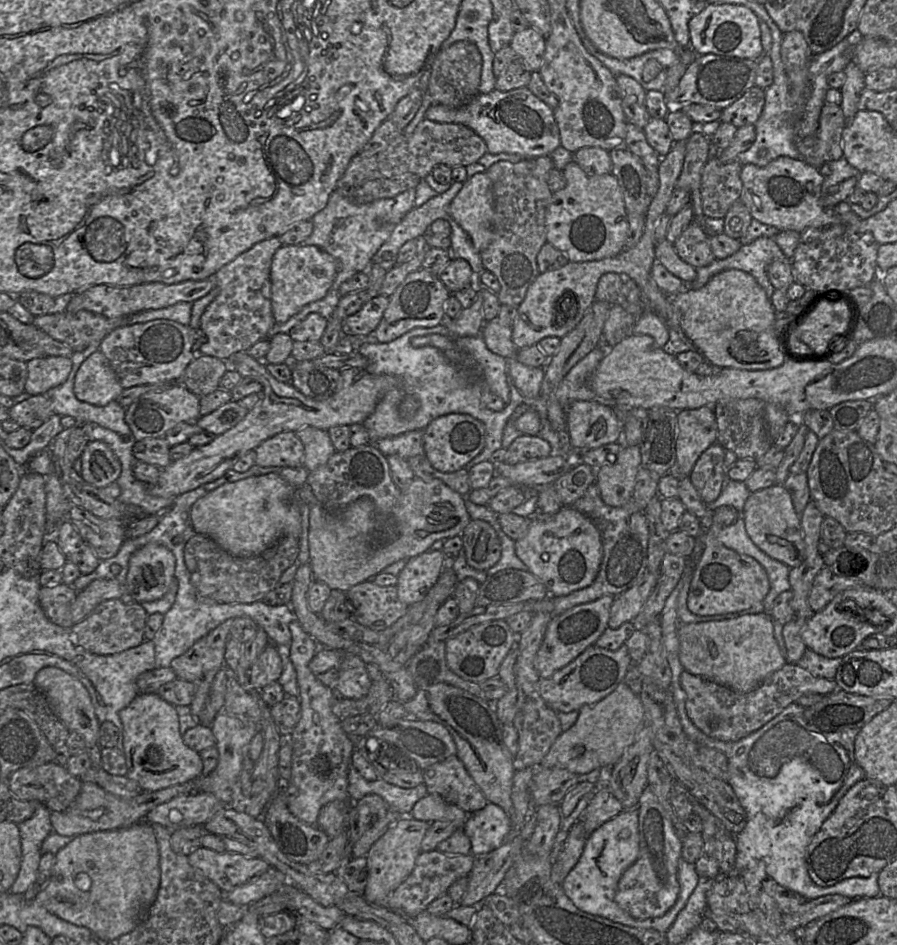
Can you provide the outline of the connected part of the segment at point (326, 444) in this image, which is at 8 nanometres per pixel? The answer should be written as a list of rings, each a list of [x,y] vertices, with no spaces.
[[[305,427],[295,432],[304,446],[302,466],[313,471],[325,464],[336,452],[327,431]]]

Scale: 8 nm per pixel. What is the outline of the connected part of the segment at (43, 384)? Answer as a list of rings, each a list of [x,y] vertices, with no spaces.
[[[47,356],[34,358],[27,365],[25,392],[34,396],[64,383],[71,372],[72,360],[64,356]]]

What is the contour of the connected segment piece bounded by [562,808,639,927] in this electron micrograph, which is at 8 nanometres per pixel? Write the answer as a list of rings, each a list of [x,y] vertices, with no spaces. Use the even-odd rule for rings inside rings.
[[[638,808],[623,810],[598,827],[590,836],[584,851],[562,884],[565,895],[579,910],[616,923],[635,927],[638,919],[622,910],[615,902],[622,874],[636,861],[639,853]]]

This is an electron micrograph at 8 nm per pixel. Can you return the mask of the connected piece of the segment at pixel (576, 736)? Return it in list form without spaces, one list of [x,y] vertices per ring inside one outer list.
[[[623,681],[602,700],[584,705],[579,709],[575,724],[562,732],[542,759],[540,768],[563,768],[581,775],[595,769],[612,767],[621,758],[625,750],[634,742],[640,728],[645,722],[644,709],[639,695],[634,694]]]

